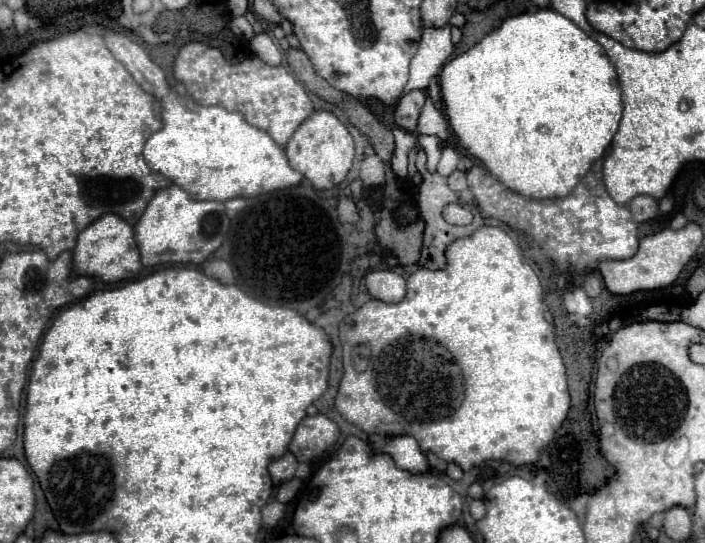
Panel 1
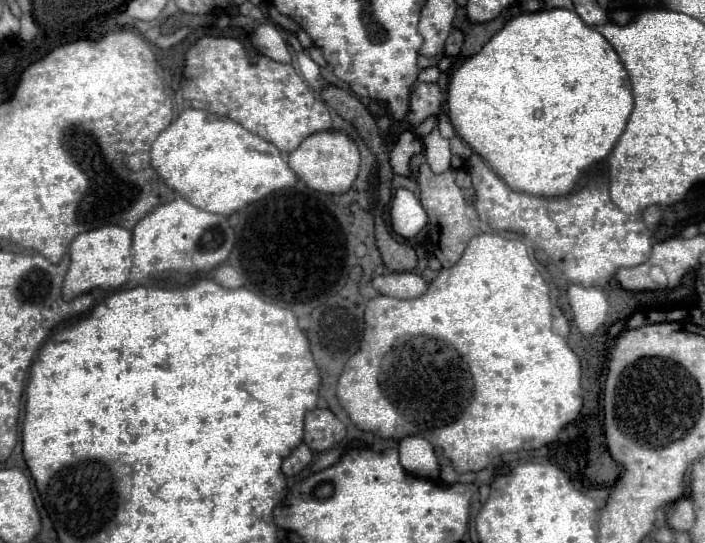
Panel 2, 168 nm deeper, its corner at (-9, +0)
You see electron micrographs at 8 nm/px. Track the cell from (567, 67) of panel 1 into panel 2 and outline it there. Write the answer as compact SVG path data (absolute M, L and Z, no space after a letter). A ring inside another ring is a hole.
M551 9L542 10L531 13L523 13L519 17L513 17L511 21L505 23L505 27L501 31L497 31L489 43L483 45L483 49L473 55L471 59L467 59L459 69L454 68L450 75L449 87L447 89L446 106L448 117L452 123L458 136L468 145L471 145L472 150L481 155L491 169L515 191L521 193L531 193L531 195L539 195L539 197L561 197L567 195L573 190L577 184L577 179L585 173L585 169L595 163L605 159L613 145L617 143L619 135L623 133L627 119L633 111L633 95L631 95L631 85L627 79L627 71L623 69L623 79L621 79L621 69L623 63L619 61L615 49L611 47L611 43L593 27L589 27L575 11L569 9ZM569 55L591 55L595 61L593 63L567 63Z

